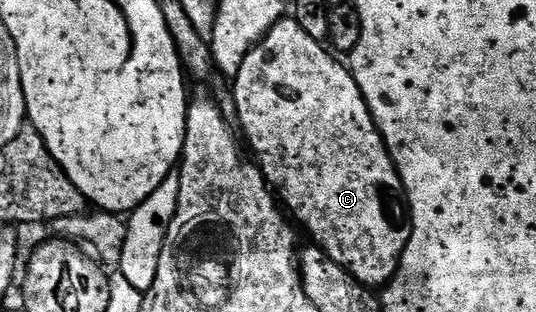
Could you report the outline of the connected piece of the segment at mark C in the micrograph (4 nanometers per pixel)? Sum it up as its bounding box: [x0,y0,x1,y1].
[234,17,410,288]

